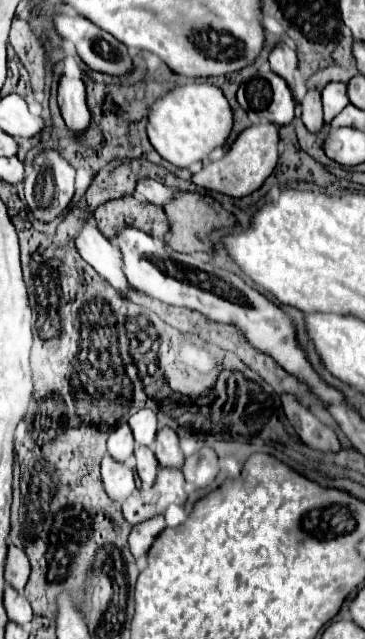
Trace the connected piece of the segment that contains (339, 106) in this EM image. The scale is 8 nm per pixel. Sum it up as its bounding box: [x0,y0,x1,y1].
[321,82,349,124]

